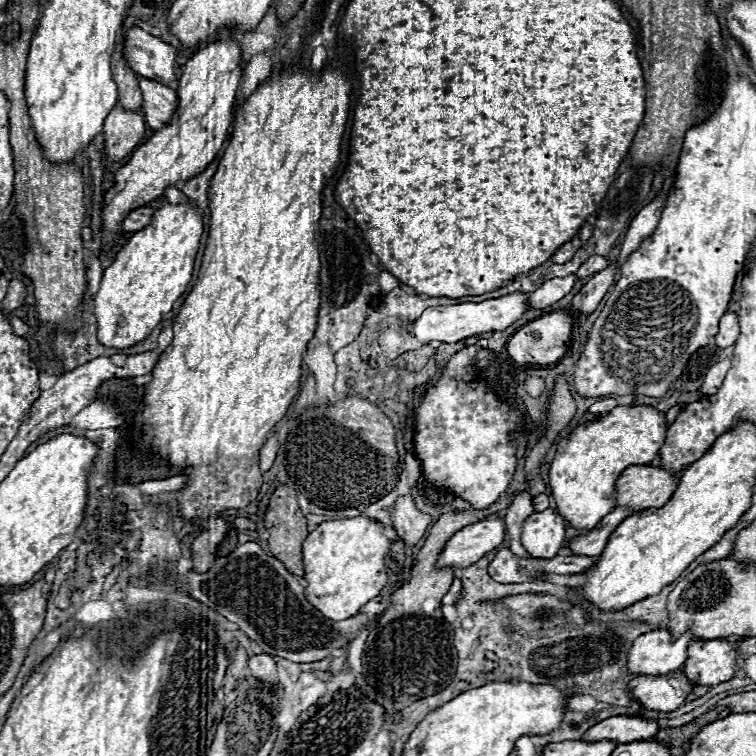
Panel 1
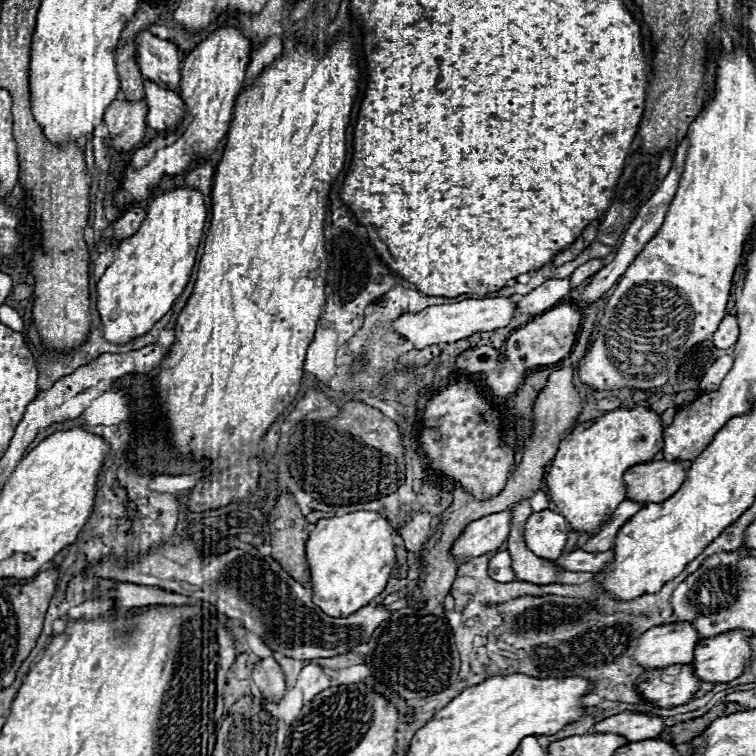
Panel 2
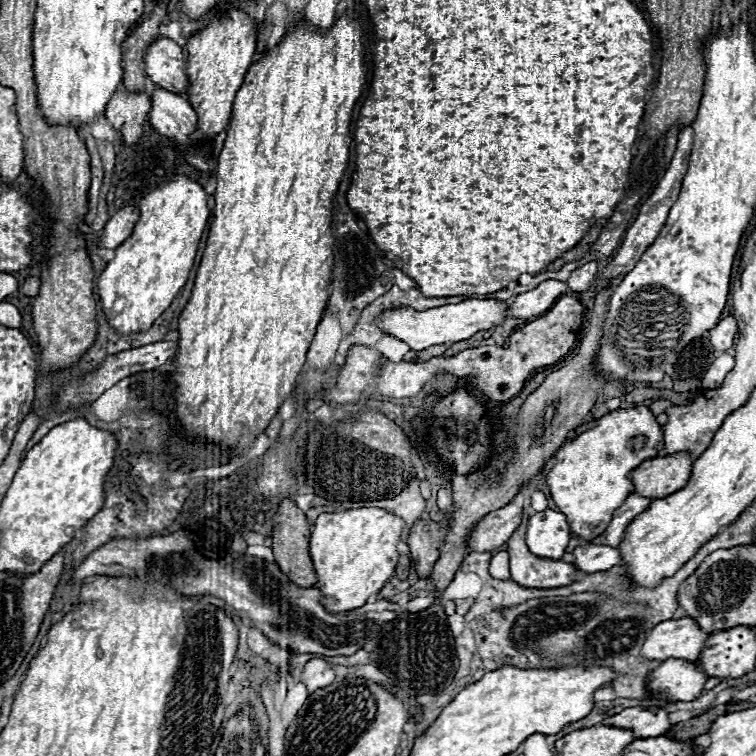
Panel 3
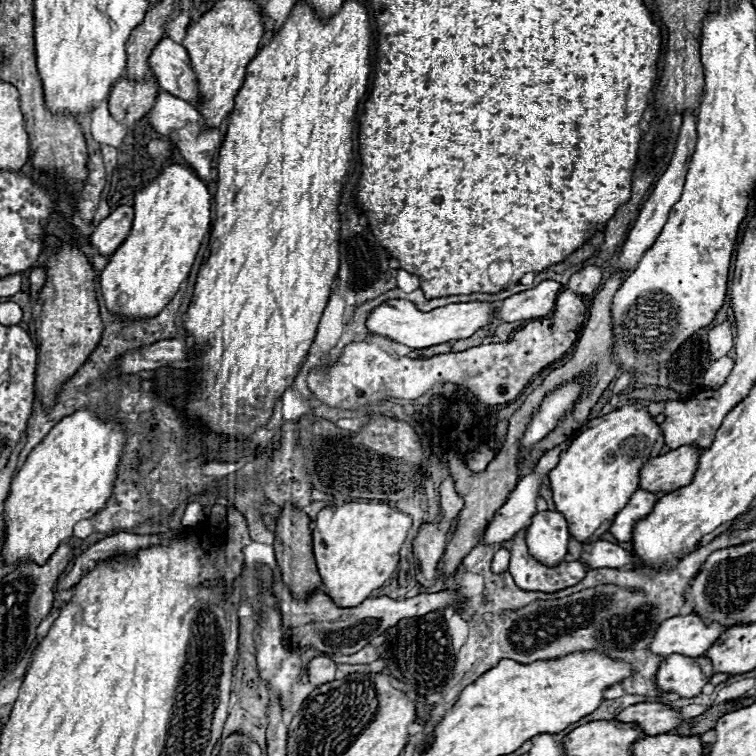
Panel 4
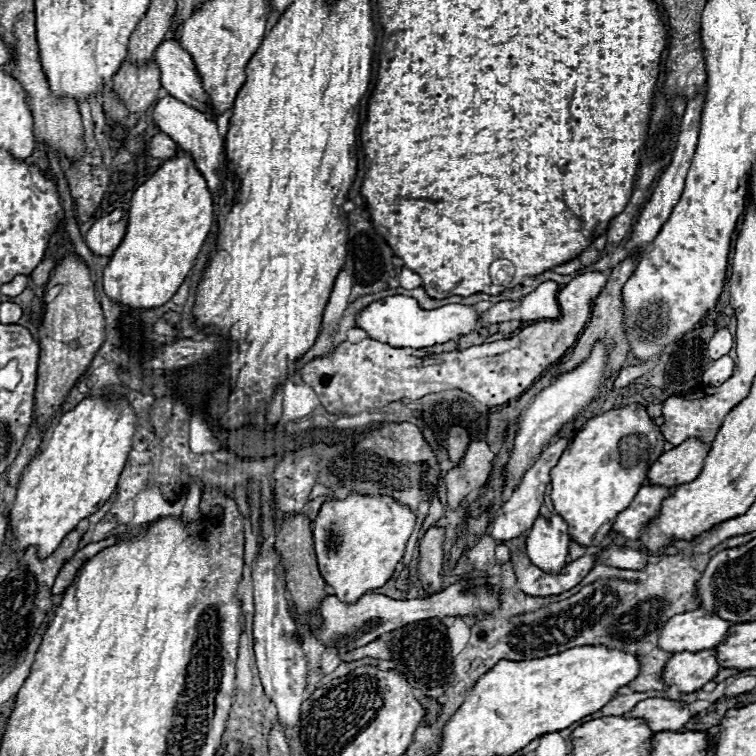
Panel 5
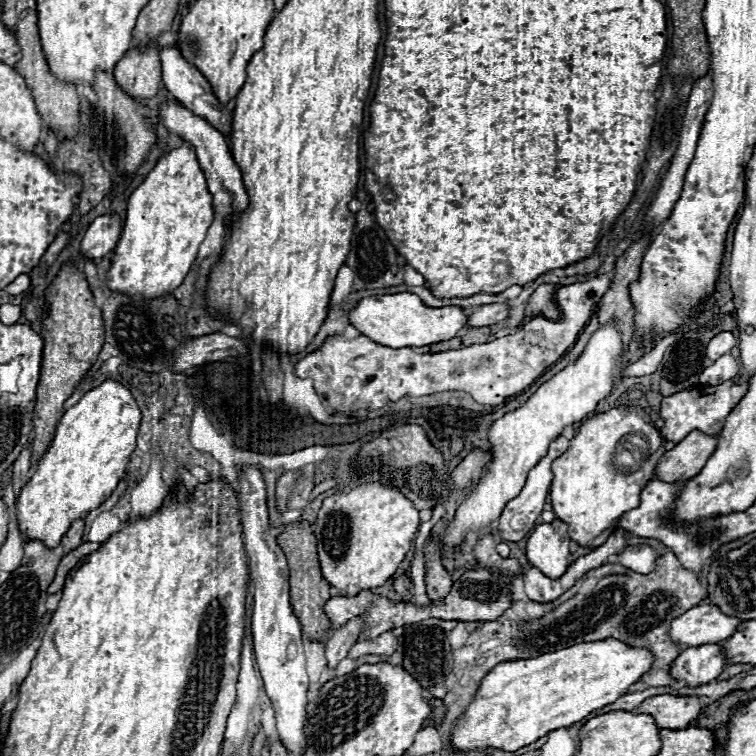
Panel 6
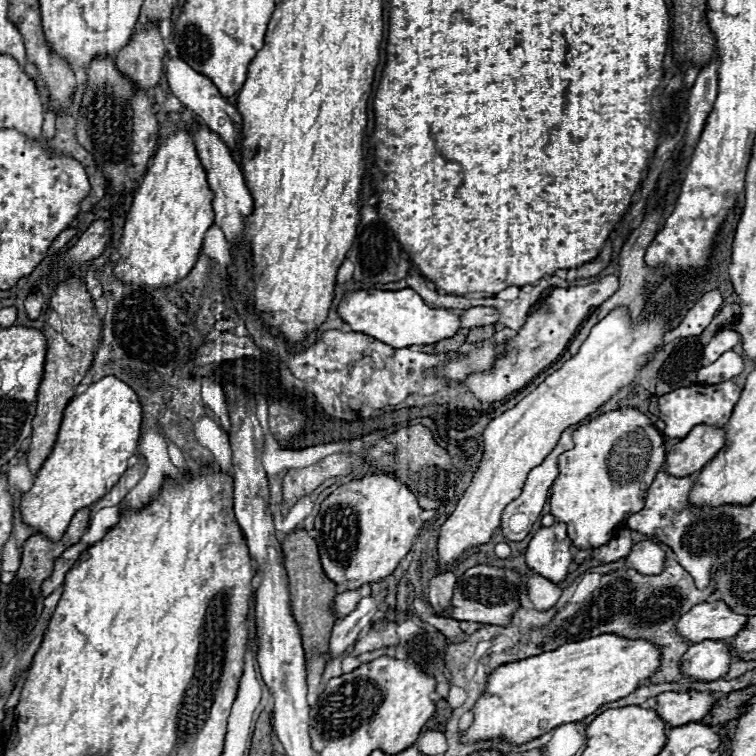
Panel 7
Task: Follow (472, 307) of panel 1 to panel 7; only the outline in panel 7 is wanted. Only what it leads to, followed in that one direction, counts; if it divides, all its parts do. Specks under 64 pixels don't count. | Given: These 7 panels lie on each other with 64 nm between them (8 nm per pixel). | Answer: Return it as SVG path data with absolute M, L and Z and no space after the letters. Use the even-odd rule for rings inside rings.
M410 288L398 292L370 290L370 294L350 292L340 302L338 314L346 324L352 326L354 332L372 336L392 348L404 348L412 344L436 344L444 338L452 338L460 330L460 314L454 314L446 308L430 308L420 298L420 294Z

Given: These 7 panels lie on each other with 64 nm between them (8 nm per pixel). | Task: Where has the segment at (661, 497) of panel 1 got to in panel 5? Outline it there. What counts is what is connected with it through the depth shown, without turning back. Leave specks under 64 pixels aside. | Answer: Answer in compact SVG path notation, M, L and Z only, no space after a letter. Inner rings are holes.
M690 438L670 452L664 452L648 468L648 484L676 488L680 484L692 482L700 474L708 450L710 446L706 446L704 442Z

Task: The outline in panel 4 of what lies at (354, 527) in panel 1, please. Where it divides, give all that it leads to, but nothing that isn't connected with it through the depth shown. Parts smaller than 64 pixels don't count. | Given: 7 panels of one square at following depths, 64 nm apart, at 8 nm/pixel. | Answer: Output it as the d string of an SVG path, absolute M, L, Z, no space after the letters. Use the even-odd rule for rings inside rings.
M344 504L344 506L330 506L320 510L312 536L314 536L314 556L316 566L322 578L322 584L326 588L326 594L332 598L332 602L340 608L352 608L356 604L362 604L372 590L382 588L382 584L392 578L398 560L400 560L400 546L404 544L404 538L412 526L412 518L396 512L388 504Z

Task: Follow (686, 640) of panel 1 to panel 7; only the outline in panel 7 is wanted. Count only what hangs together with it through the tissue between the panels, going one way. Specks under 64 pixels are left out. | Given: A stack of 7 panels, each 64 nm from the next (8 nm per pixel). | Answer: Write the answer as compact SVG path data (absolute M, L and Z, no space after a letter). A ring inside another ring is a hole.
M722 600L702 602L676 622L676 630L690 644L702 640L728 640L744 628L746 620L748 616L734 614Z

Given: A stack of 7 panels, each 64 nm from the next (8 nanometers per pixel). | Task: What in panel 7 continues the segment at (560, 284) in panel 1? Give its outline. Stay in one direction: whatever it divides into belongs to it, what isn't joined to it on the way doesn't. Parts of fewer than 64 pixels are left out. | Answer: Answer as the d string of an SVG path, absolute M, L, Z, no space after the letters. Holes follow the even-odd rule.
M476 306L464 310L460 316L462 316L462 328L474 328L474 326L496 324L500 320L500 310L492 306Z

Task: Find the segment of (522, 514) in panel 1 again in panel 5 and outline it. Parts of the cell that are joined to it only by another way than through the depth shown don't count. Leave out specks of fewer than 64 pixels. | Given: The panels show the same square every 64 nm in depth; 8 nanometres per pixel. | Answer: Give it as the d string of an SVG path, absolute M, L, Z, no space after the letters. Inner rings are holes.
M516 550L510 560L514 564L514 574L516 574L516 580L522 588L522 592L526 592L530 596L562 594L562 592L574 588L596 564L596 556L586 554L570 564L566 564L560 572L552 574L552 572L540 570L536 564L532 564L530 558L522 550Z

